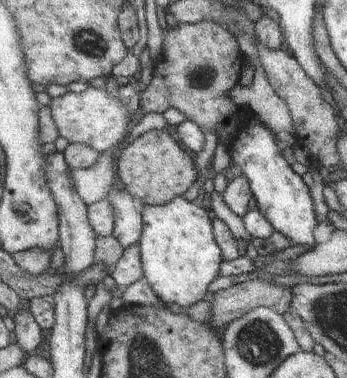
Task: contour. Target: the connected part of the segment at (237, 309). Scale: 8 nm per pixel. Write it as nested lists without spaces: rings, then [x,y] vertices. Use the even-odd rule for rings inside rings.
[[[261,278],[246,281],[216,292],[211,302],[213,310],[210,324],[223,331],[234,320],[260,306],[284,314],[290,310],[290,298],[290,287],[274,285]]]

